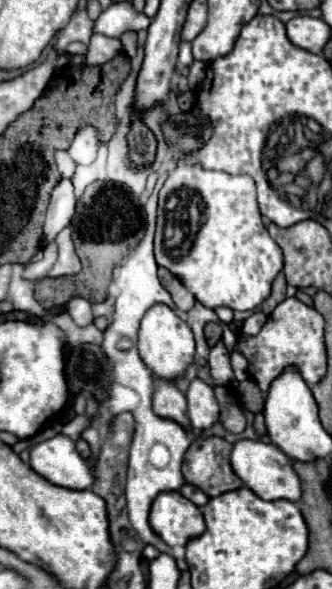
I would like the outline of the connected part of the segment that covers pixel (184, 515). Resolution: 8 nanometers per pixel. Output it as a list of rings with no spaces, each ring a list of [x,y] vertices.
[[[179,491],[159,493],[151,505],[149,525],[171,547],[187,545],[189,539],[205,531],[201,509]]]

